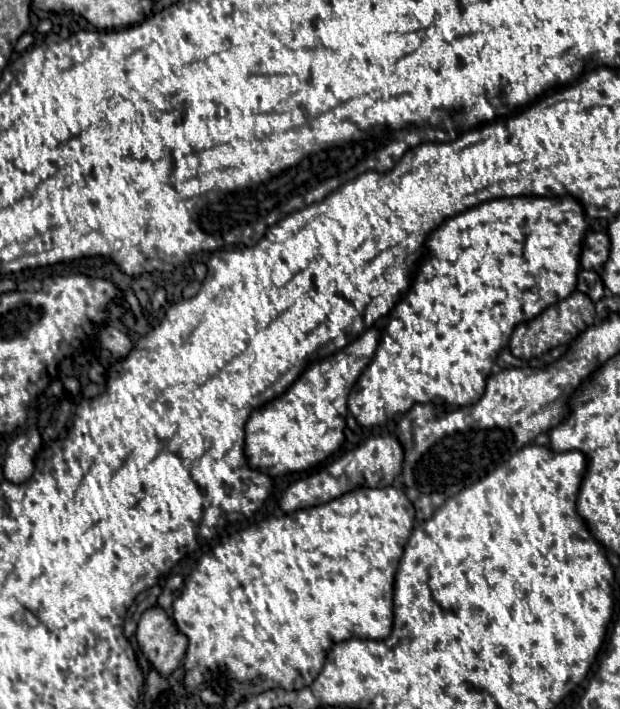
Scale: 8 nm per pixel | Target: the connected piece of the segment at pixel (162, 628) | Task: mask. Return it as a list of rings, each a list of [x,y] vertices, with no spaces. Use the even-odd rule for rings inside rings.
[[[148,609],[136,631],[136,641],[150,663],[162,677],[168,677],[180,663],[186,653],[186,637],[176,631],[172,619],[162,609]]]

